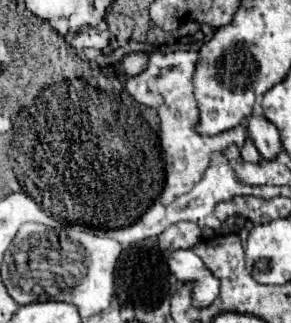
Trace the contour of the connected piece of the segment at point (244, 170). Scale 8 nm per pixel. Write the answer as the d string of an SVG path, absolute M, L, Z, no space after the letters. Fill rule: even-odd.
M242 158L240 160L230 160L230 162L232 162L240 182L250 184L250 186L260 186L260 164L242 162Z

